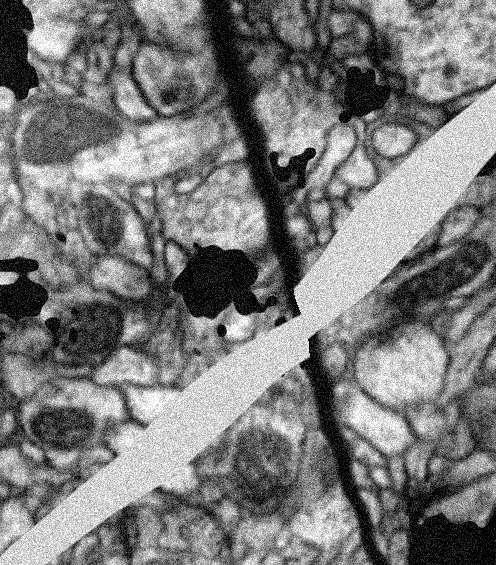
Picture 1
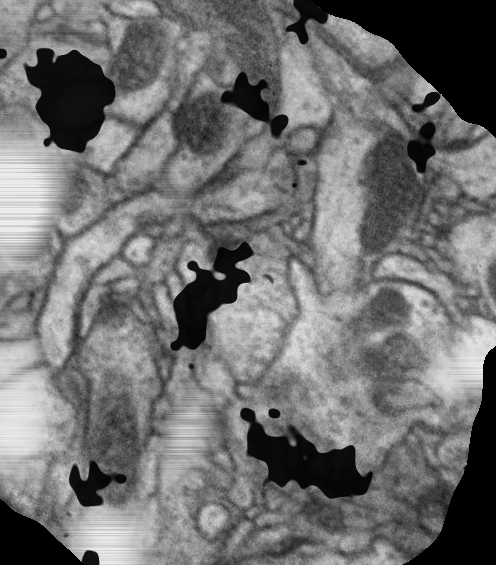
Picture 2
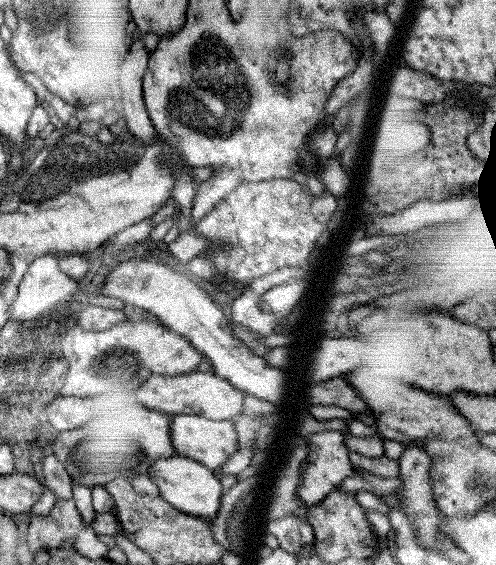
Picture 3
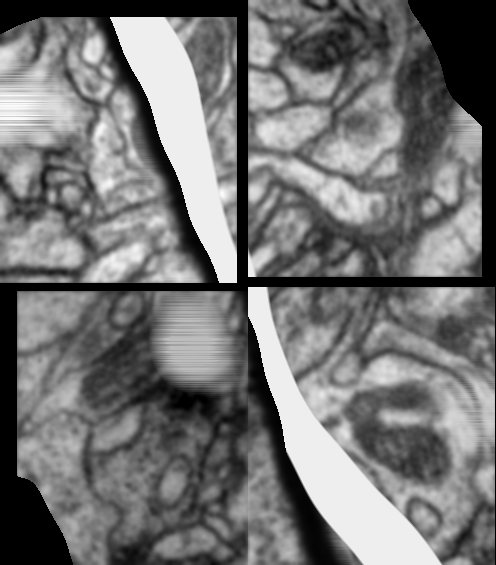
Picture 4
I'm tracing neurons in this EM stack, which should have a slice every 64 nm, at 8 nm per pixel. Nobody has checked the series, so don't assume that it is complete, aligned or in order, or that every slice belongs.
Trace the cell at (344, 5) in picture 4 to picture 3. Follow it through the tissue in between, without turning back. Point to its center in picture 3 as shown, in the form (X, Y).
(82, 495)

